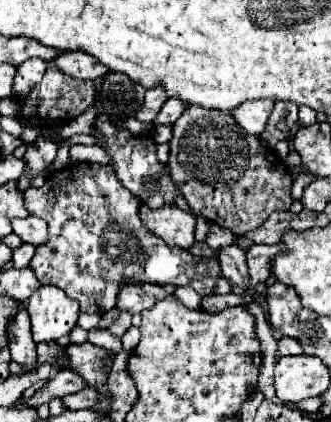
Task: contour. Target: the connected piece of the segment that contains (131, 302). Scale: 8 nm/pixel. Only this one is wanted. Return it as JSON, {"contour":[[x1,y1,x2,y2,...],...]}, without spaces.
{"contour":[[129,280,129,282,121,284,115,310,129,312,129,314,139,314,139,312,151,308,155,302,171,296,173,292,175,292,173,286,159,286,159,284,131,282]]}

